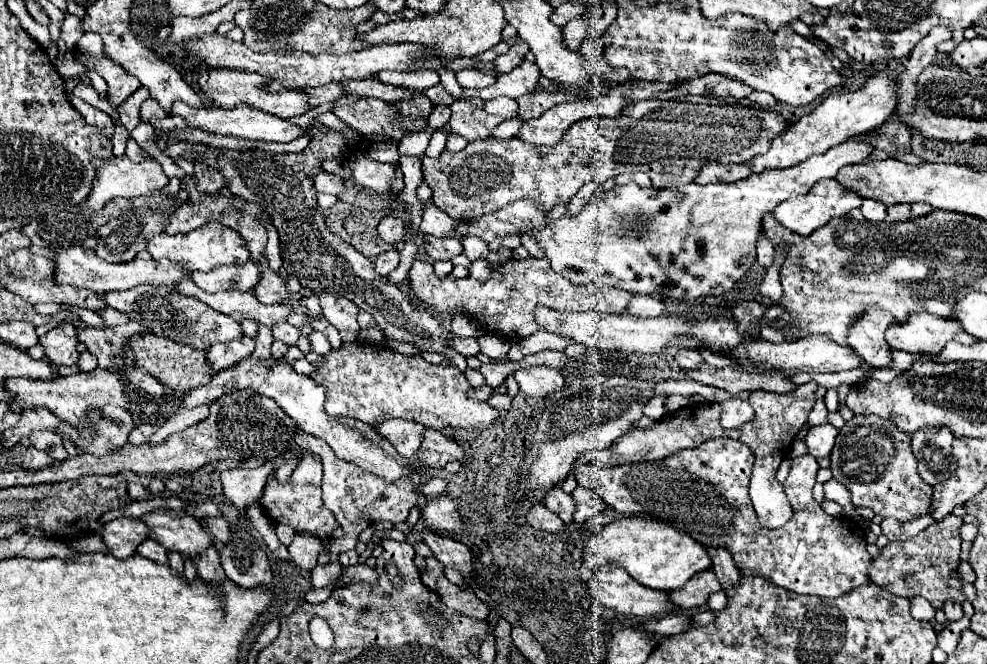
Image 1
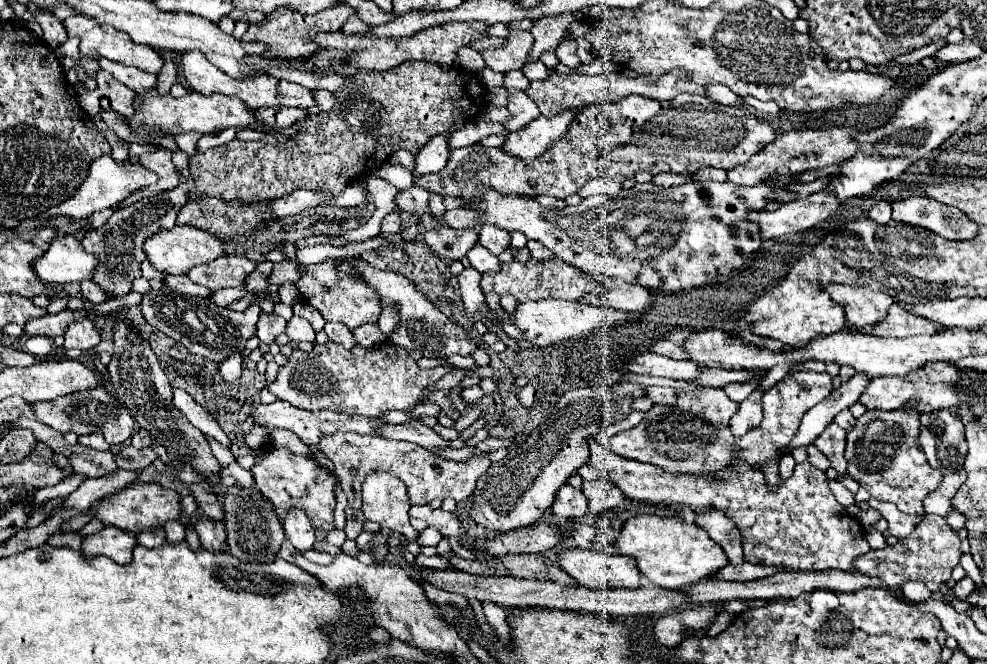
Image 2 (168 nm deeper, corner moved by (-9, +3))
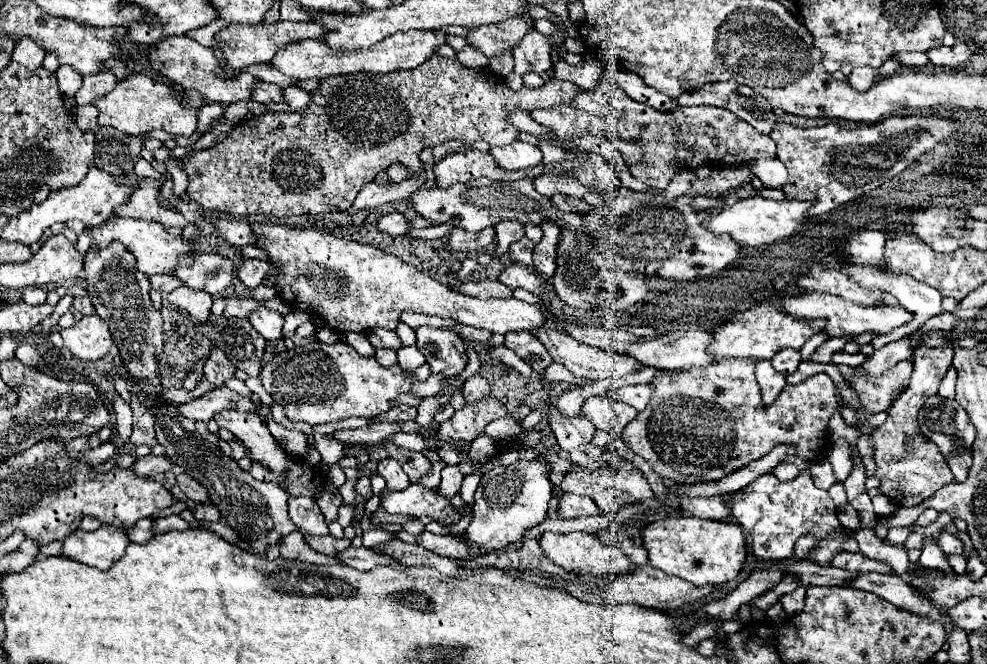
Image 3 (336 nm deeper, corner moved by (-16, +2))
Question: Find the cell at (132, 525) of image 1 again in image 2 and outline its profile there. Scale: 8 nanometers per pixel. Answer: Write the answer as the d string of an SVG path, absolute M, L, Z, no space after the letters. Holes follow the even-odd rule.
M103 526L99 532L85 536L81 542L81 554L85 558L107 556L117 564L129 564L133 560L131 552L137 544L137 538L129 532L123 532L115 526Z

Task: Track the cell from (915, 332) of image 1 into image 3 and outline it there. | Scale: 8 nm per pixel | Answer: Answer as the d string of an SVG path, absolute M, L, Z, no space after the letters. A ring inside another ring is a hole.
M784 293L784 311L792 313L798 319L826 319L824 331L832 337L852 337L852 335L862 335L862 333L876 333L876 335L886 335L892 329L908 323L912 315L902 309L900 305L856 305L852 301L844 301L836 295L824 295L824 293L804 293L804 295L794 295L790 297Z

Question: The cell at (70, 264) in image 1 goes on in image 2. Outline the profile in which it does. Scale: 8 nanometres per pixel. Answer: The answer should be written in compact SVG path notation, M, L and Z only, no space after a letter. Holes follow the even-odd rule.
M73 236L53 238L49 250L33 260L33 270L39 280L47 284L65 284L91 280L97 266L97 258L83 250L81 242Z

